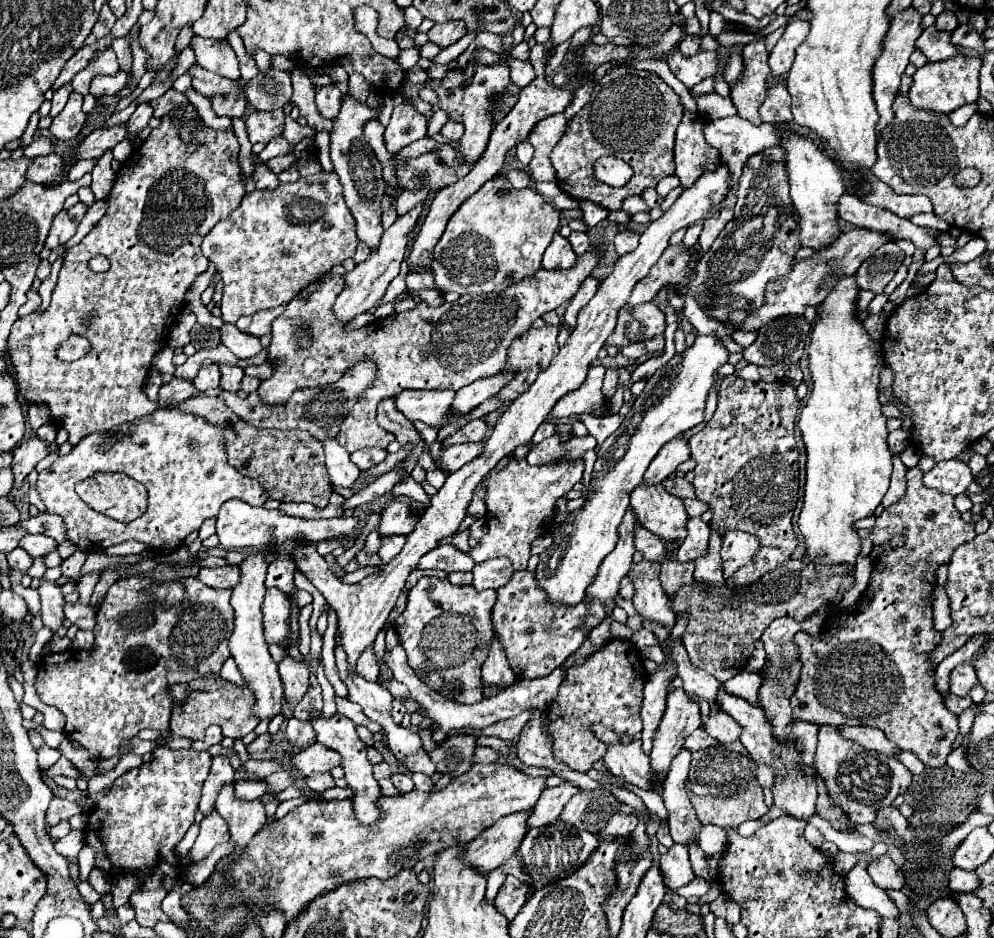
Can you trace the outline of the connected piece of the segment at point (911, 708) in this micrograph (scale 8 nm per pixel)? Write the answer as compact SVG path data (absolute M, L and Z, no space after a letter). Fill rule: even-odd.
M909 468L907 470L907 494L903 500L899 500L897 504L889 506L883 510L883 514L875 520L875 526L869 528L869 530L857 530L857 534L861 538L867 538L873 542L873 546L883 546L887 544L893 536L901 536L905 542L903 546L899 548L885 548L881 552L881 556L877 556L873 560L873 570L871 570L871 578L869 578L869 586L867 586L867 604L857 604L857 608L853 608L847 618L829 618L825 624L823 624L823 630L815 636L811 634L795 634L795 644L799 646L801 650L801 662L803 662L803 670L801 670L801 680L799 680L799 686L791 698L791 708L793 708L793 714L797 718L803 718L803 720L809 720L809 722L817 722L819 726L821 724L831 724L831 726L873 726L873 728L879 728L881 732L885 732L885 736L895 742L901 750L911 750L913 754L917 754L917 758L925 764L925 766L931 766L931 768L943 768L945 766L945 760L951 752L951 746L957 738L957 732L959 732L959 726L957 726L957 716L953 712L949 712L943 704L943 698L941 694L935 690L935 678L933 678L933 672L931 672L931 666L927 666L927 654L939 644L939 638L941 638L941 632L937 632L933 628L933 590L935 590L935 572L941 564L949 564L951 560L951 554L955 552L957 546L965 544L965 542L971 542L975 538L975 530L973 530L973 524L967 524L965 520L961 520L961 514L955 510L953 506L953 498L949 494L943 494L939 490L931 490L931 488L925 488L923 482L923 472L919 468Z

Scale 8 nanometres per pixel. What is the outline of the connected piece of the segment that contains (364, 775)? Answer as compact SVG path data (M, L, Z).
M311 710L309 712L309 722L311 722L311 726L313 726L315 734L317 734L317 742L341 754L341 758L343 758L343 764L341 766L345 770L345 780L355 790L353 806L355 806L355 814L357 814L359 822L363 822L363 824L375 822L375 818L379 818L377 800L381 798L381 792L379 792L377 780L373 778L373 766L367 760L365 744L361 742L361 738L355 732L355 724L349 718L345 718L343 714L335 714L331 718L325 718L321 710Z

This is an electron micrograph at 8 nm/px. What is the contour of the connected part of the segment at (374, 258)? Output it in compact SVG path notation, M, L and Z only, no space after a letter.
M417 204L415 208L411 208L405 216L399 216L393 226L389 226L381 240L379 240L379 246L369 254L369 258L361 264L357 264L355 270L351 270L347 276L345 276L345 288L343 292L337 296L337 302L333 306L333 312L335 316L341 320L341 322L349 322L353 320L357 314L361 312L367 312L371 308L377 306L377 302L383 298L387 286L391 284L391 280L399 274L399 268L401 268L401 262L405 258L405 248L407 248L407 242L409 242L409 234L413 232L419 216L423 212L423 204Z

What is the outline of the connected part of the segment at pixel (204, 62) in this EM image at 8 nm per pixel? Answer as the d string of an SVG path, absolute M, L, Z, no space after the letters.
M193 36L191 50L195 52L197 64L215 74L223 74L225 78L239 80L239 64L229 42L213 42L207 38Z

